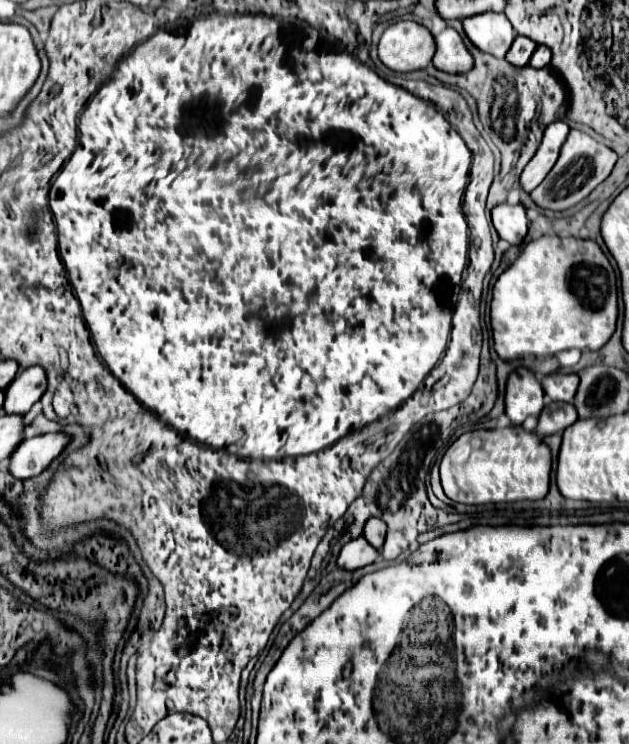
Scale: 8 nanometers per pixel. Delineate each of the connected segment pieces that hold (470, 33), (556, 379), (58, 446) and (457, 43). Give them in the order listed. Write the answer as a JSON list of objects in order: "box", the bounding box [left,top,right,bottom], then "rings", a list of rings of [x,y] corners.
[{"box":[463,14,515,58],"rings":[[[477,14],[471,18],[463,20],[463,30],[467,38],[481,50],[487,52],[495,58],[505,58],[509,52],[513,40],[515,40],[515,30],[511,28],[509,20],[505,14]]]},{"box":[543,374,579,402],"rings":[[[549,374],[543,378],[543,390],[553,402],[573,402],[577,386],[579,386],[579,376],[577,374]]]},{"box":[7,434,69,480],"rings":[[[43,434],[23,440],[7,460],[7,470],[15,480],[27,480],[41,474],[49,462],[69,442],[67,434]]]},{"box":[433,28,473,74],"rings":[[[445,28],[441,34],[435,36],[435,56],[433,56],[433,66],[437,70],[457,74],[457,72],[467,72],[473,64],[473,56],[465,48],[461,36],[453,28]]]}]

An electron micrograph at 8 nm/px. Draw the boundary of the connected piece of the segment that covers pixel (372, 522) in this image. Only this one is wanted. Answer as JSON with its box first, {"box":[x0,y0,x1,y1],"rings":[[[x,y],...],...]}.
{"box":[363,518,387,550],"rings":[[[369,518],[367,524],[365,524],[363,536],[365,536],[365,540],[367,540],[375,550],[379,550],[379,548],[383,546],[383,542],[385,542],[385,532],[387,532],[387,526],[383,524],[383,520],[379,520],[379,518]]]}

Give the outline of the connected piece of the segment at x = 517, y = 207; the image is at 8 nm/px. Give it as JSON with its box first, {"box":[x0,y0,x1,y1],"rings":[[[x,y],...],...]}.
{"box":[491,202,529,244],"rings":[[[503,202],[491,210],[491,216],[493,216],[493,226],[499,232],[499,238],[507,240],[509,244],[523,242],[529,228],[529,220],[527,220],[523,204]]]}

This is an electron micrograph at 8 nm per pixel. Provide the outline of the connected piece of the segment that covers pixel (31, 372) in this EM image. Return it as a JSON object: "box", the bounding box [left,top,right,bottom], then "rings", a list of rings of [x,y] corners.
{"box":[5,368,47,416],"rings":[[[27,368],[23,372],[17,372],[15,380],[11,382],[11,388],[5,392],[5,414],[19,414],[25,416],[31,406],[43,396],[47,388],[47,378],[43,368]]]}

